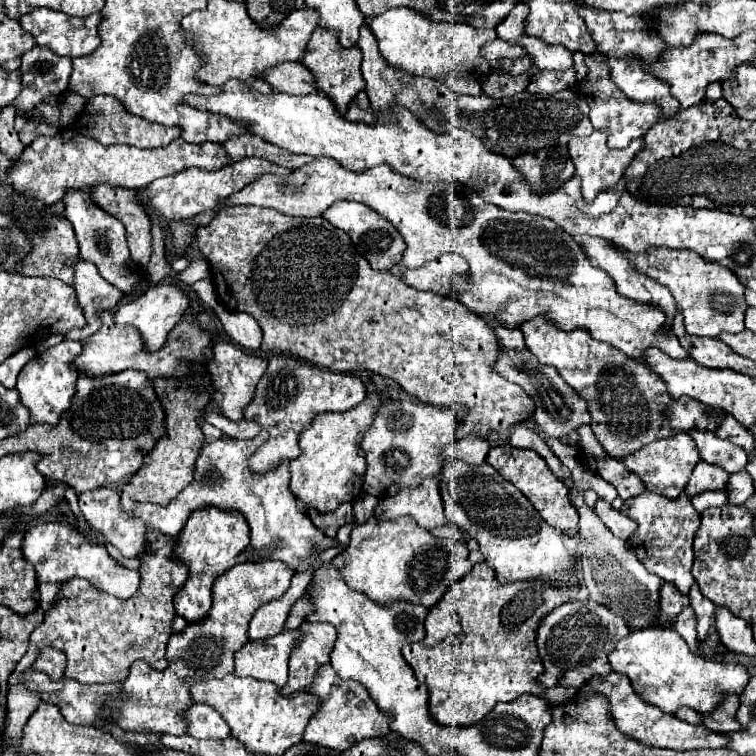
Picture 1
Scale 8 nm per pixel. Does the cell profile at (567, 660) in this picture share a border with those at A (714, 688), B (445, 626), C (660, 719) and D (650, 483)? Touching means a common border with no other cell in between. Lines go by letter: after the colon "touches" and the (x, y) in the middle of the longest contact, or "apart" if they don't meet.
A: touches (613, 651)
B: touches (545, 616)
C: touches (603, 675)
D: apart

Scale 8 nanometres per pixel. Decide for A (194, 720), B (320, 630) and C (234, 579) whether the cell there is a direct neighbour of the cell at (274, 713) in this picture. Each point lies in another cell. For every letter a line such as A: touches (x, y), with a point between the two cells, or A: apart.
A: touches (218, 713)
B: touches (293, 693)
C: touches (204, 680)

